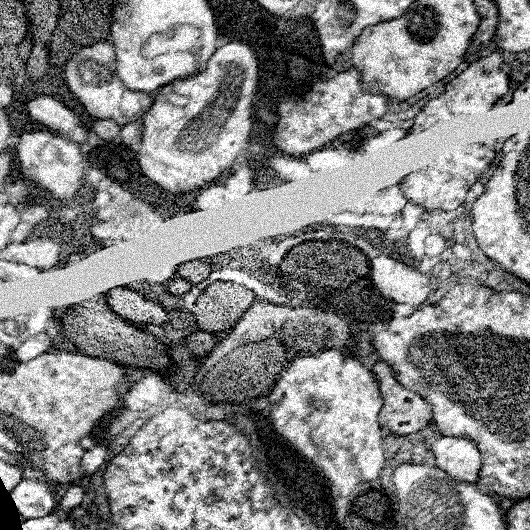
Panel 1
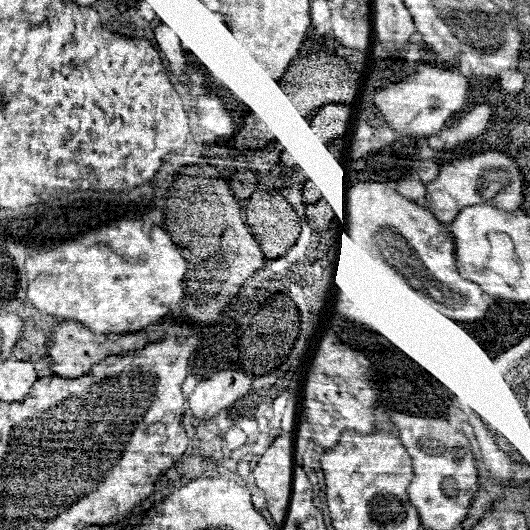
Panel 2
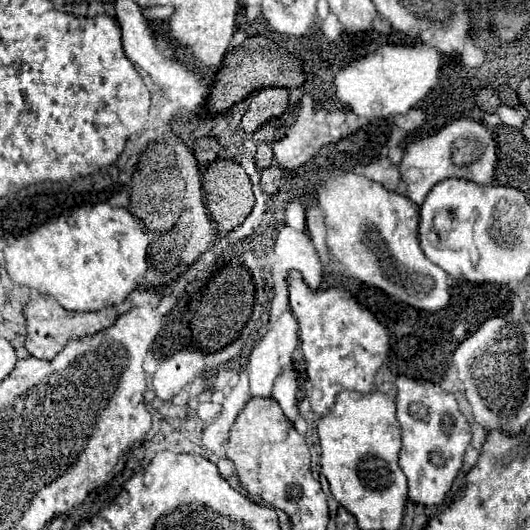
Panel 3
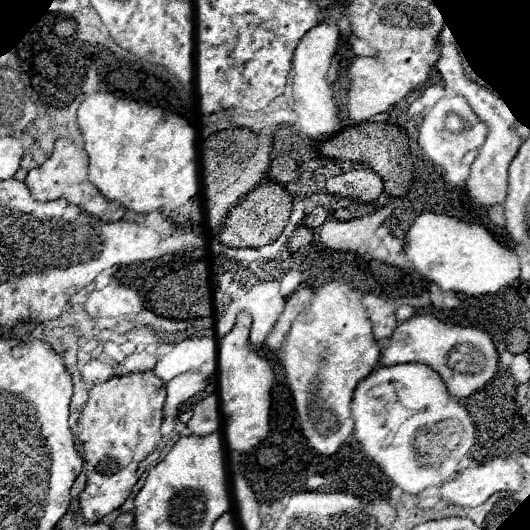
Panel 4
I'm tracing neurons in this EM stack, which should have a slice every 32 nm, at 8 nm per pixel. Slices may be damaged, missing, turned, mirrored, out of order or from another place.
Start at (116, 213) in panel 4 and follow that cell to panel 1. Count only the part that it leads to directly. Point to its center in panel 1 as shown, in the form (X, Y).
(405, 412)

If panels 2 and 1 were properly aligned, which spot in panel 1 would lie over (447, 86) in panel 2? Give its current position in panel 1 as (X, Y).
(30, 149)

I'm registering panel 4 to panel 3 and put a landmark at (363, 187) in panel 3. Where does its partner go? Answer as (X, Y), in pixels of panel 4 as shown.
(358, 311)

